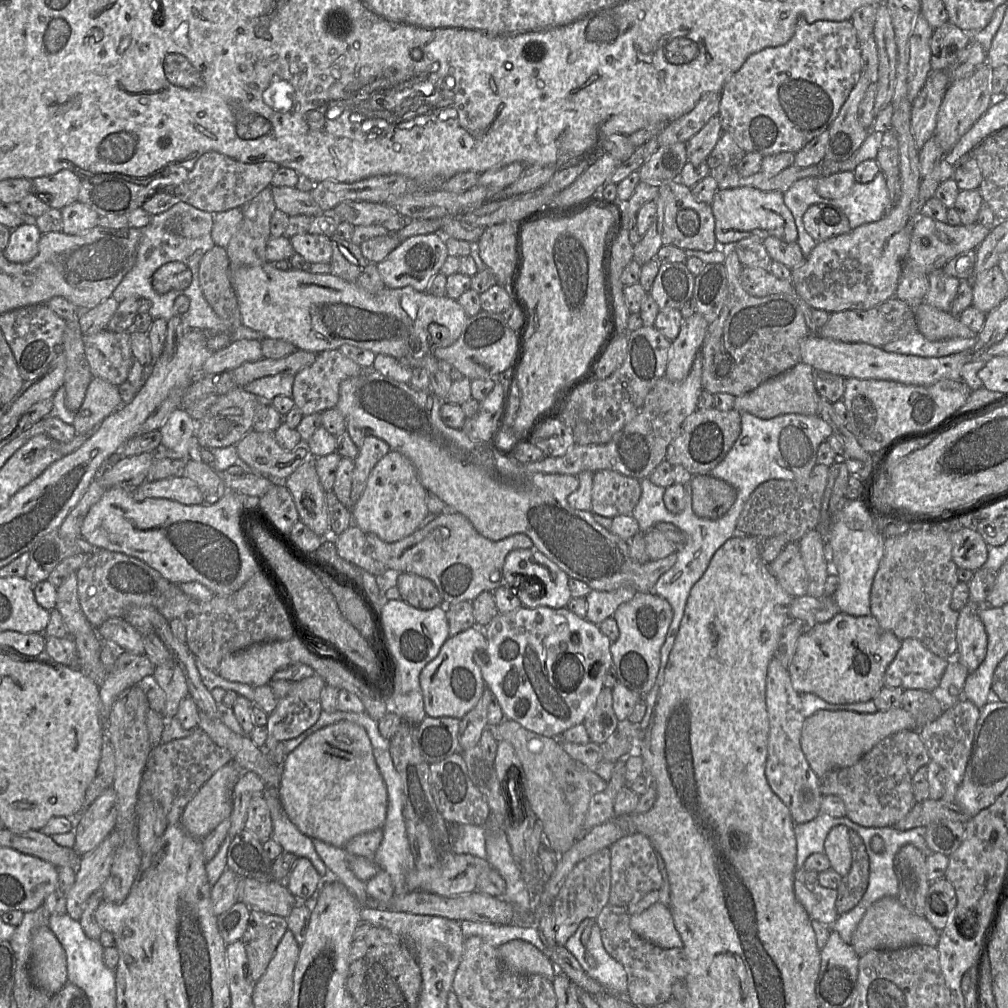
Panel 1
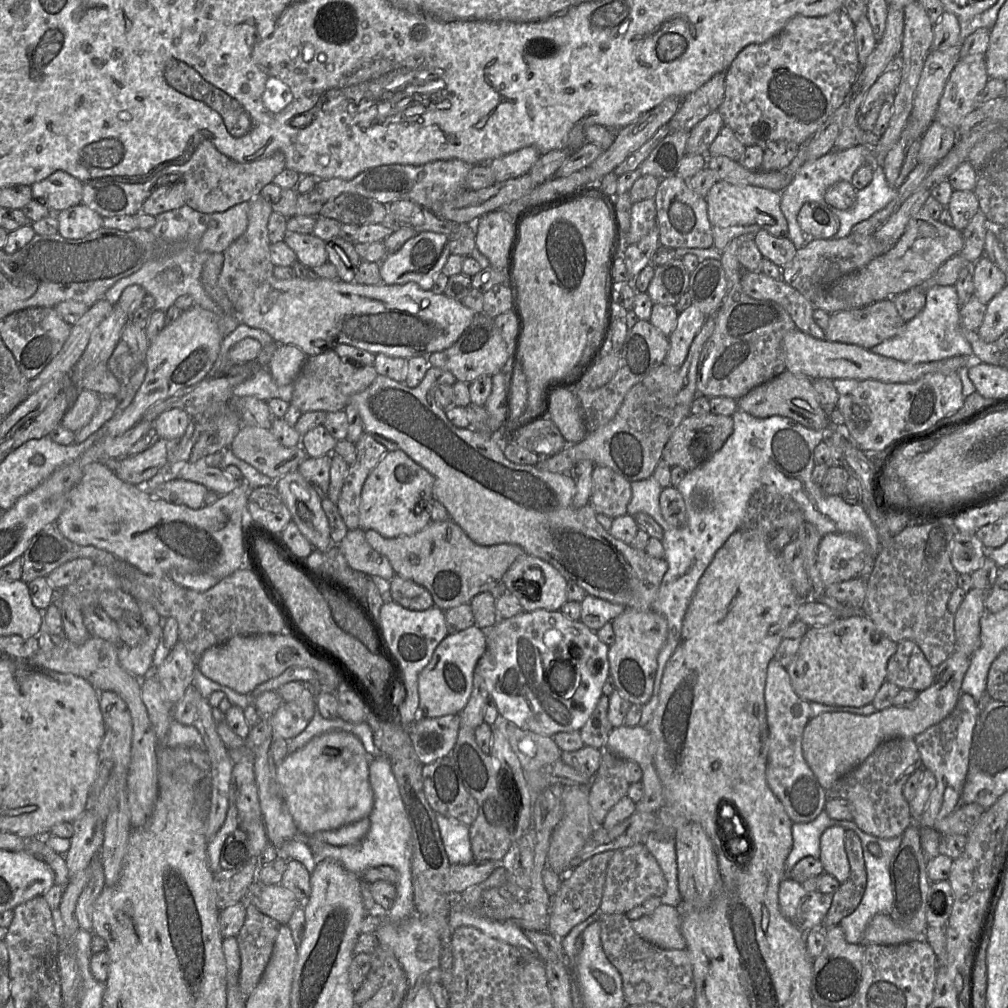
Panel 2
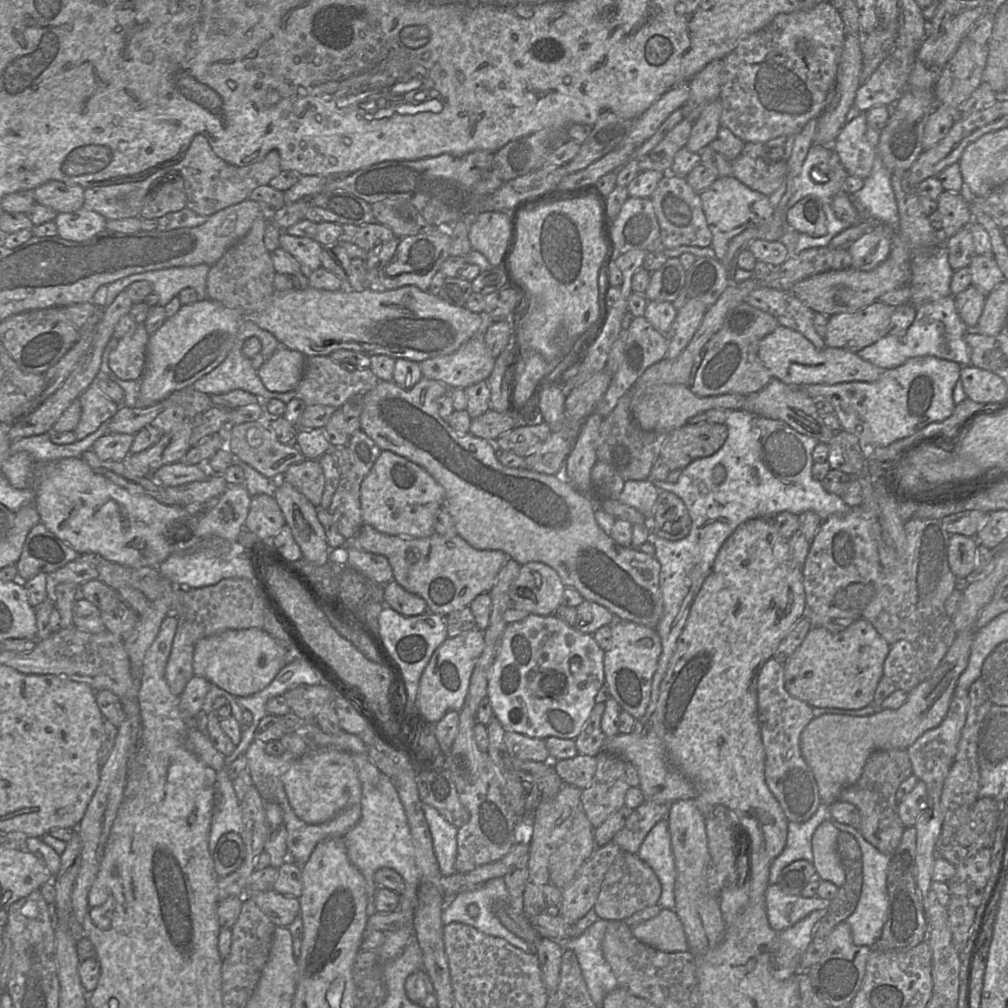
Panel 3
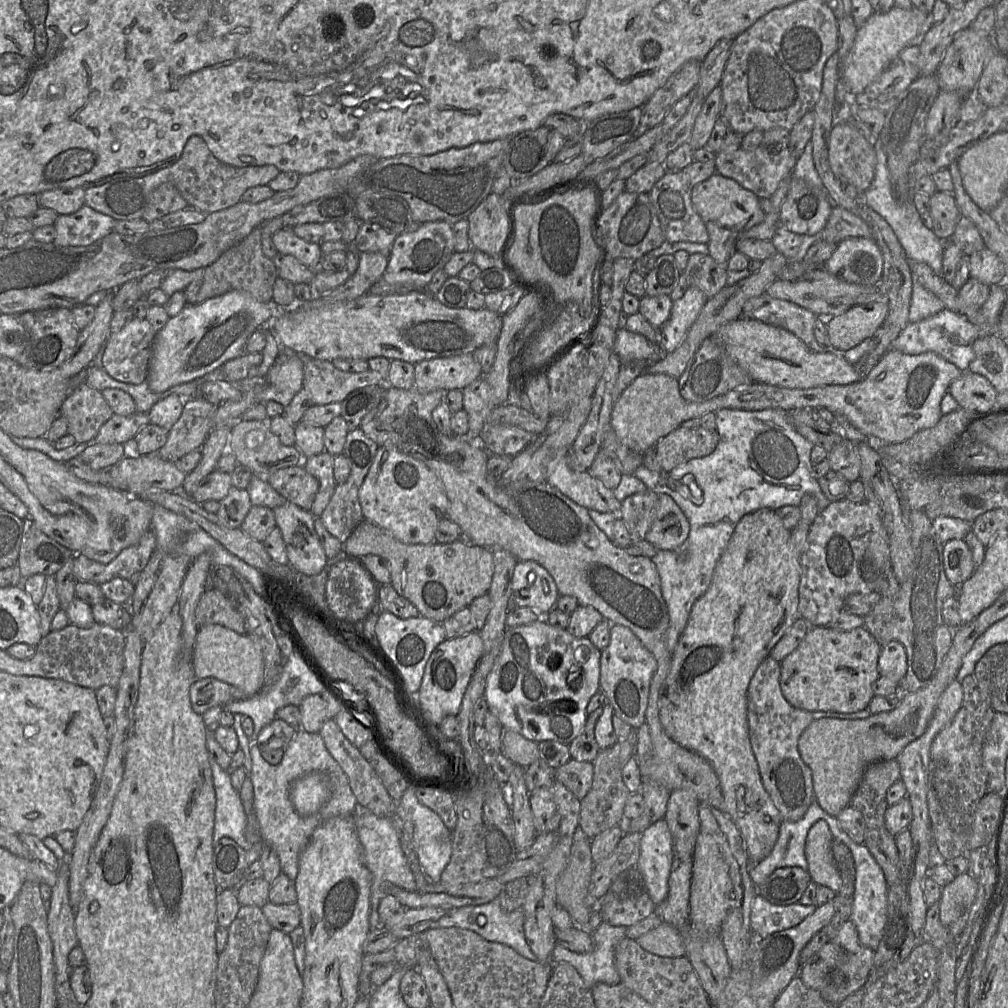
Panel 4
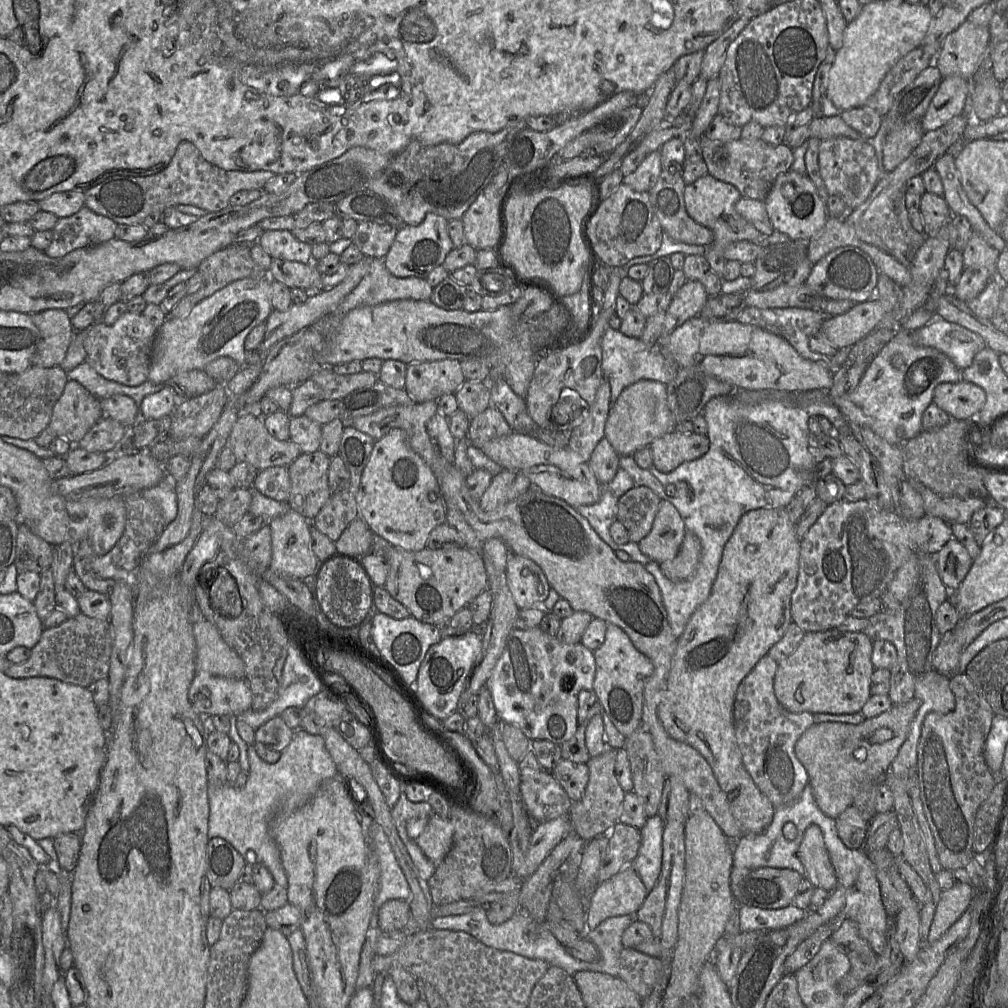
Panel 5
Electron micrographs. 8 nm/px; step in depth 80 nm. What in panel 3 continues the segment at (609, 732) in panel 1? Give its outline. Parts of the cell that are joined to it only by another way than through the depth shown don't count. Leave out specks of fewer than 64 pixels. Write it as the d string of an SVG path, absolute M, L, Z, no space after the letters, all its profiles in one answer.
M596 703L581 733L575 739L578 754L596 757L604 748L607 737L601 729L605 703Z

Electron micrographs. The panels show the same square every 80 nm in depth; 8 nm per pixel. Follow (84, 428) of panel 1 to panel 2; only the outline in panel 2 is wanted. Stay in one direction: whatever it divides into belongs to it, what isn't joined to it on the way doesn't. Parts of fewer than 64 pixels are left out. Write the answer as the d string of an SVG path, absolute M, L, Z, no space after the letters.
M81 390L73 404L64 414L60 424L73 432L79 431L91 421L101 398L101 395L92 390Z

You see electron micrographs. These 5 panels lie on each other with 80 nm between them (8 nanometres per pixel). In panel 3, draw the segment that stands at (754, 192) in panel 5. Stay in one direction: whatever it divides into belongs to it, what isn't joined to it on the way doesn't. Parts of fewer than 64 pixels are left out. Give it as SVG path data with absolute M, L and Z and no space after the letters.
M739 156L731 161L732 176L748 188L770 196L783 182L787 161L766 161L763 157Z

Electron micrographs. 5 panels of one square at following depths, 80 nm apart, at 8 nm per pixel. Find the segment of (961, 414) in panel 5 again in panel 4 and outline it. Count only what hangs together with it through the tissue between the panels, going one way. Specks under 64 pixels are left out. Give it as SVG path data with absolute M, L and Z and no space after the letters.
M969 371L962 372L954 380L947 393L958 403L958 407L972 413L992 408L996 401L996 390L987 378Z

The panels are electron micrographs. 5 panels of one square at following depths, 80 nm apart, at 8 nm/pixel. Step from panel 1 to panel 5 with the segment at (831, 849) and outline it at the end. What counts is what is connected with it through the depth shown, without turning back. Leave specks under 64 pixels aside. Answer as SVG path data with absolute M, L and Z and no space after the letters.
M811 825L806 830L797 855L805 867L805 878L815 888L831 891L836 887L838 879L819 826Z

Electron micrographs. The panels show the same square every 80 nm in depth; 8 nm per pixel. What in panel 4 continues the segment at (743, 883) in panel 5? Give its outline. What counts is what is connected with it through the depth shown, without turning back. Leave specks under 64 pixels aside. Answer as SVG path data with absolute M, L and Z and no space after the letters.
M798 866L776 869L756 887L757 894L775 905L799 902L811 882L810 874Z

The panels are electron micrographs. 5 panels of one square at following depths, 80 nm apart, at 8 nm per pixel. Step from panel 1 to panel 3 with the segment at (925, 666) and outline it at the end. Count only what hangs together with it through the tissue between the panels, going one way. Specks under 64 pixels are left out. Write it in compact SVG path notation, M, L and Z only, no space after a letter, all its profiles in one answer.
M898 640L890 646L883 664L883 675L892 680L898 689L907 693L924 681L909 641Z

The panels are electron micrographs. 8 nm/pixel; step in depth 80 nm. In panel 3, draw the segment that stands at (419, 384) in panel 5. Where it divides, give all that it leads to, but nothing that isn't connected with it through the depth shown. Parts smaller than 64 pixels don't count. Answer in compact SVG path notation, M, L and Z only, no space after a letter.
M485 326L482 331L476 333L472 338L465 342L455 352L426 359L420 362L422 377L438 380L446 383L449 388L467 388L482 380L487 380L493 371L496 358L494 358L487 348L484 340Z

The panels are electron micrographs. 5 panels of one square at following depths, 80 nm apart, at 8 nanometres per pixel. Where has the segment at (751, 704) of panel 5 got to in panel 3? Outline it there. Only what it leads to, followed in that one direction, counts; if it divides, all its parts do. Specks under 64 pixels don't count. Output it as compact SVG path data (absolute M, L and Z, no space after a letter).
M768 659L757 678L757 713L765 749L765 782L790 822L806 822L822 803L817 783L802 757L800 736L813 717L813 707L791 696L785 688L784 666Z

